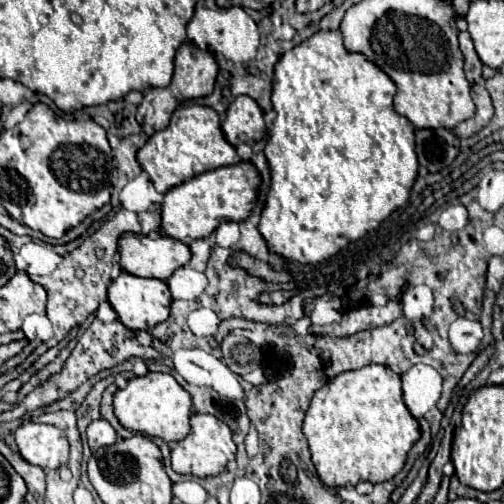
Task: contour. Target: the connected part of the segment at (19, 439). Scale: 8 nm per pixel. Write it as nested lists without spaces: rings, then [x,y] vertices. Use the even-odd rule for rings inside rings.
[[[23,422],[15,430],[15,442],[21,456],[41,468],[59,468],[67,462],[69,442],[63,430],[49,424]]]

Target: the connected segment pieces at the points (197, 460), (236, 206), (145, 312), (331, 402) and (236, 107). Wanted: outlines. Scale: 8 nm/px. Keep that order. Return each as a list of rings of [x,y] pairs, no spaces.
[[[193,414],[191,432],[181,442],[177,442],[177,446],[171,452],[173,470],[179,474],[193,474],[193,476],[217,476],[233,458],[235,458],[235,442],[231,438],[231,430],[223,420],[211,414]]]
[[[239,162],[233,166],[203,172],[165,194],[161,204],[161,230],[165,236],[191,242],[209,236],[221,222],[243,222],[255,210],[259,186],[261,174],[253,162]]]
[[[121,272],[121,276],[111,282],[107,296],[109,296],[113,310],[117,312],[117,318],[129,330],[149,330],[149,328],[153,328],[169,318],[171,292],[163,280],[139,278],[139,276],[133,276],[129,272]]]
[[[369,364],[359,370],[341,372],[315,392],[311,406],[305,412],[303,434],[309,442],[311,460],[317,468],[319,478],[327,486],[355,486],[361,480],[367,480],[371,484],[391,480],[403,468],[411,446],[419,440],[419,424],[403,404],[399,374],[383,364]]]
[[[237,96],[227,108],[227,116],[221,128],[231,146],[239,146],[239,144],[253,146],[265,136],[263,112],[253,98]]]

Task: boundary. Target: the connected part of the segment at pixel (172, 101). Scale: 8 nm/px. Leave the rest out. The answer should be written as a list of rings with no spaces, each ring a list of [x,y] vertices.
[[[149,88],[137,108],[137,122],[149,130],[163,130],[177,108],[177,98],[169,88]]]

